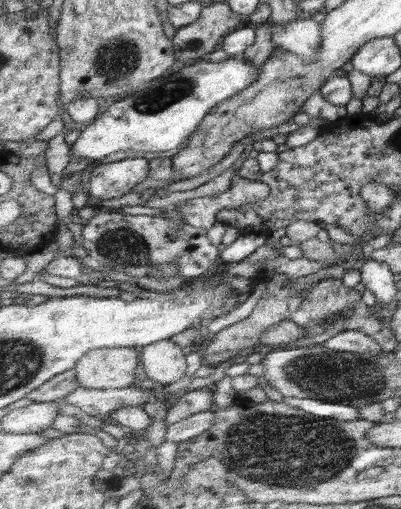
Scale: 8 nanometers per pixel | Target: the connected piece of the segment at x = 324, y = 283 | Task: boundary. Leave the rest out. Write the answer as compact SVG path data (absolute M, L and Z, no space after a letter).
M325 278L313 285L306 301L291 316L291 321L299 326L307 326L311 322L321 322L335 313L352 309L361 299L361 292L343 285L341 279Z

